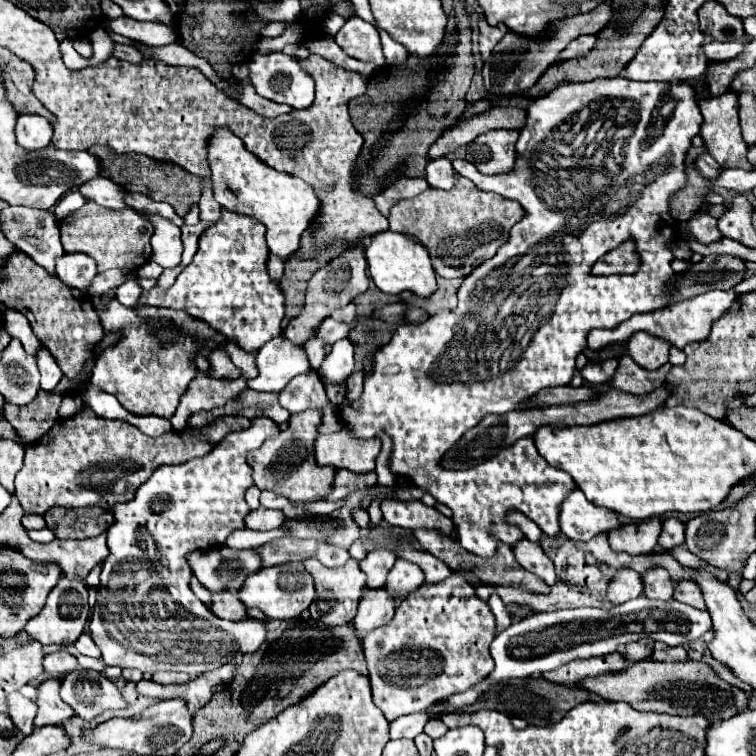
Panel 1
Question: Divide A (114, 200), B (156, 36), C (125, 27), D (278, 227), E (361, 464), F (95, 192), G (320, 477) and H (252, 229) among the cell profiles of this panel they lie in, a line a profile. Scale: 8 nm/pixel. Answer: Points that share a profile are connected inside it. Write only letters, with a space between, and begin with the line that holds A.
A F
B C
D
E
G
H

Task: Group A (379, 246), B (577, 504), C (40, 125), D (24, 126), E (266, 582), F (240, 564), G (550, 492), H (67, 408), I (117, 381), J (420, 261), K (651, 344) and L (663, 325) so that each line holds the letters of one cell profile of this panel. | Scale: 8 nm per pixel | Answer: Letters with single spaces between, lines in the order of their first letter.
A J
B
C D
E
F
G
H
I
K
L

